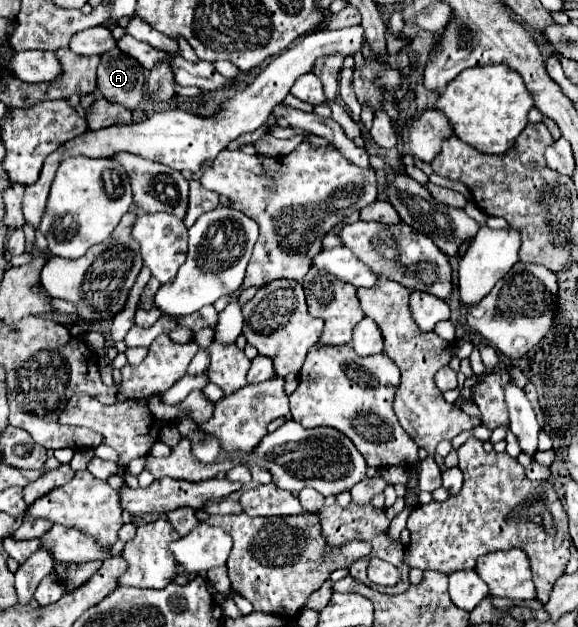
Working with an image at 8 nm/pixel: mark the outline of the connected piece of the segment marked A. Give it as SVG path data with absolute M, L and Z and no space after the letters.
M114 47L110 53L104 53L98 65L98 91L118 105L126 105L126 109L134 111L144 95L146 75L142 65L120 53Z

